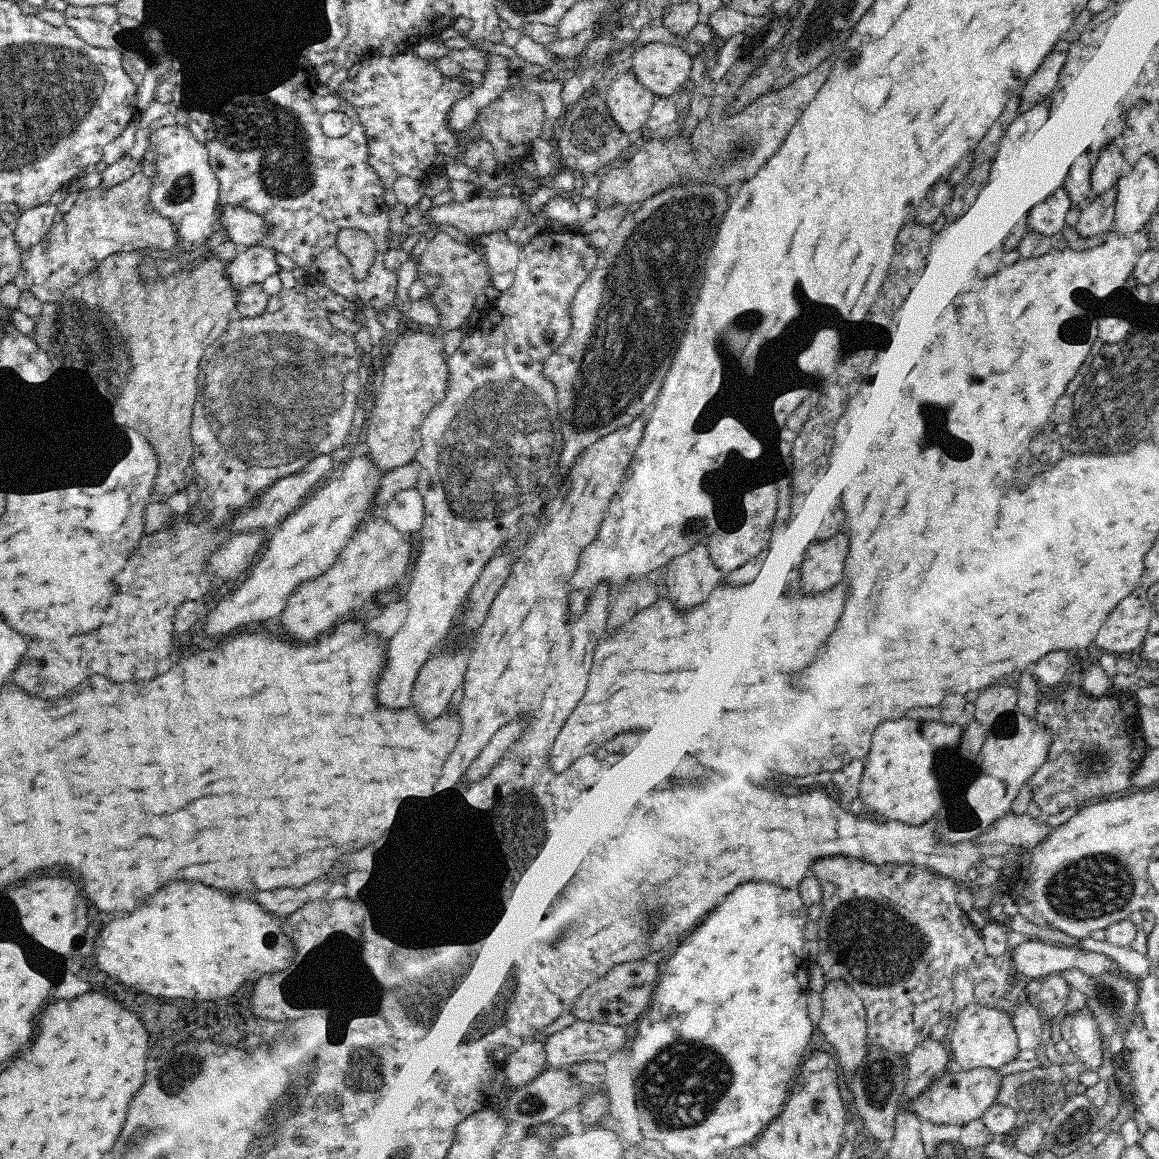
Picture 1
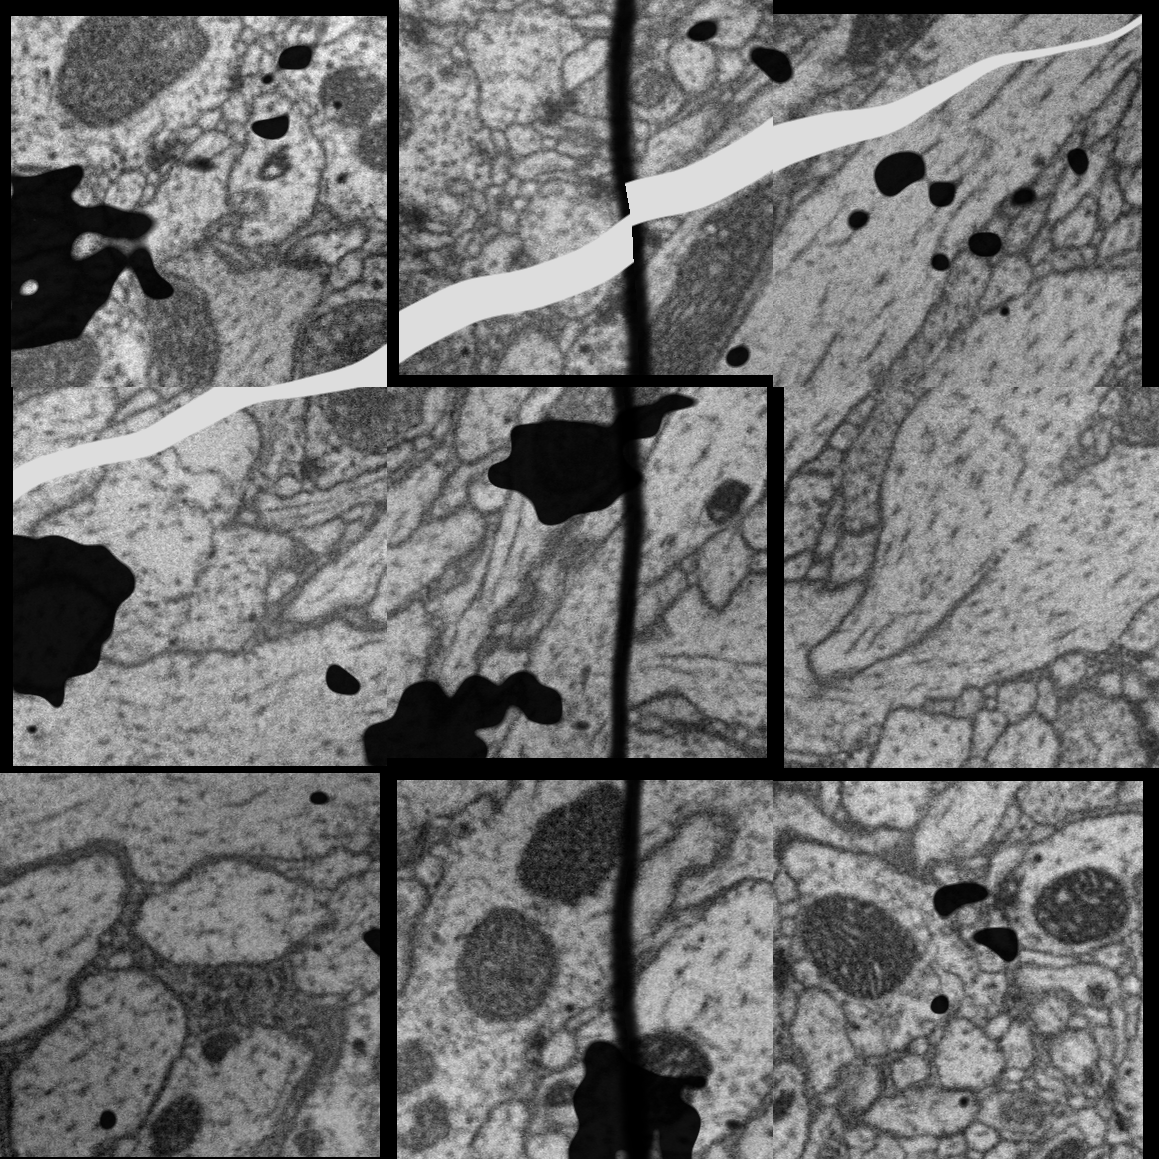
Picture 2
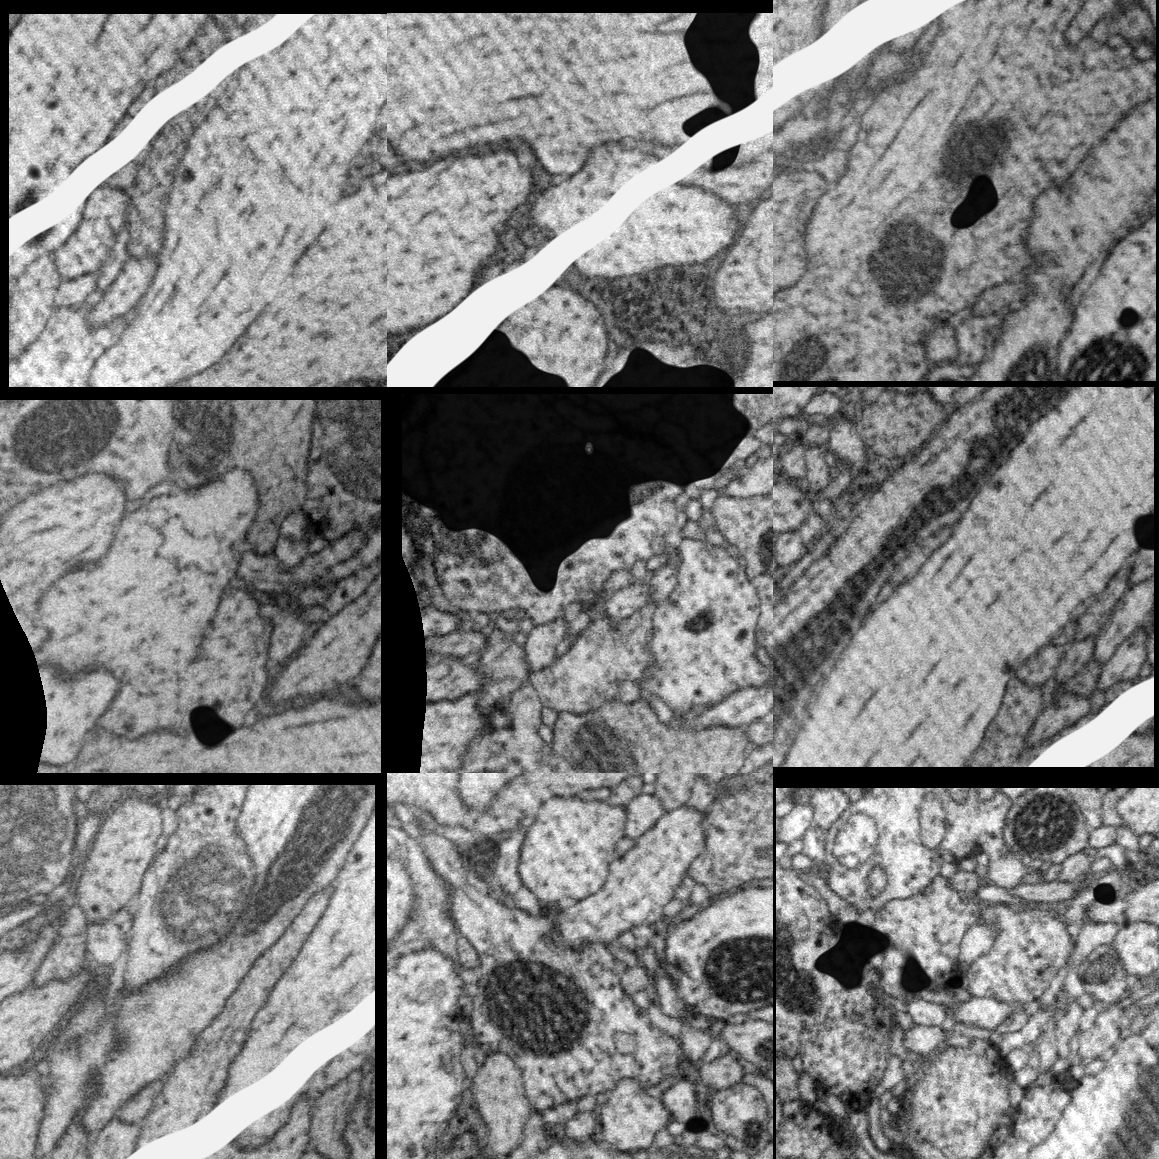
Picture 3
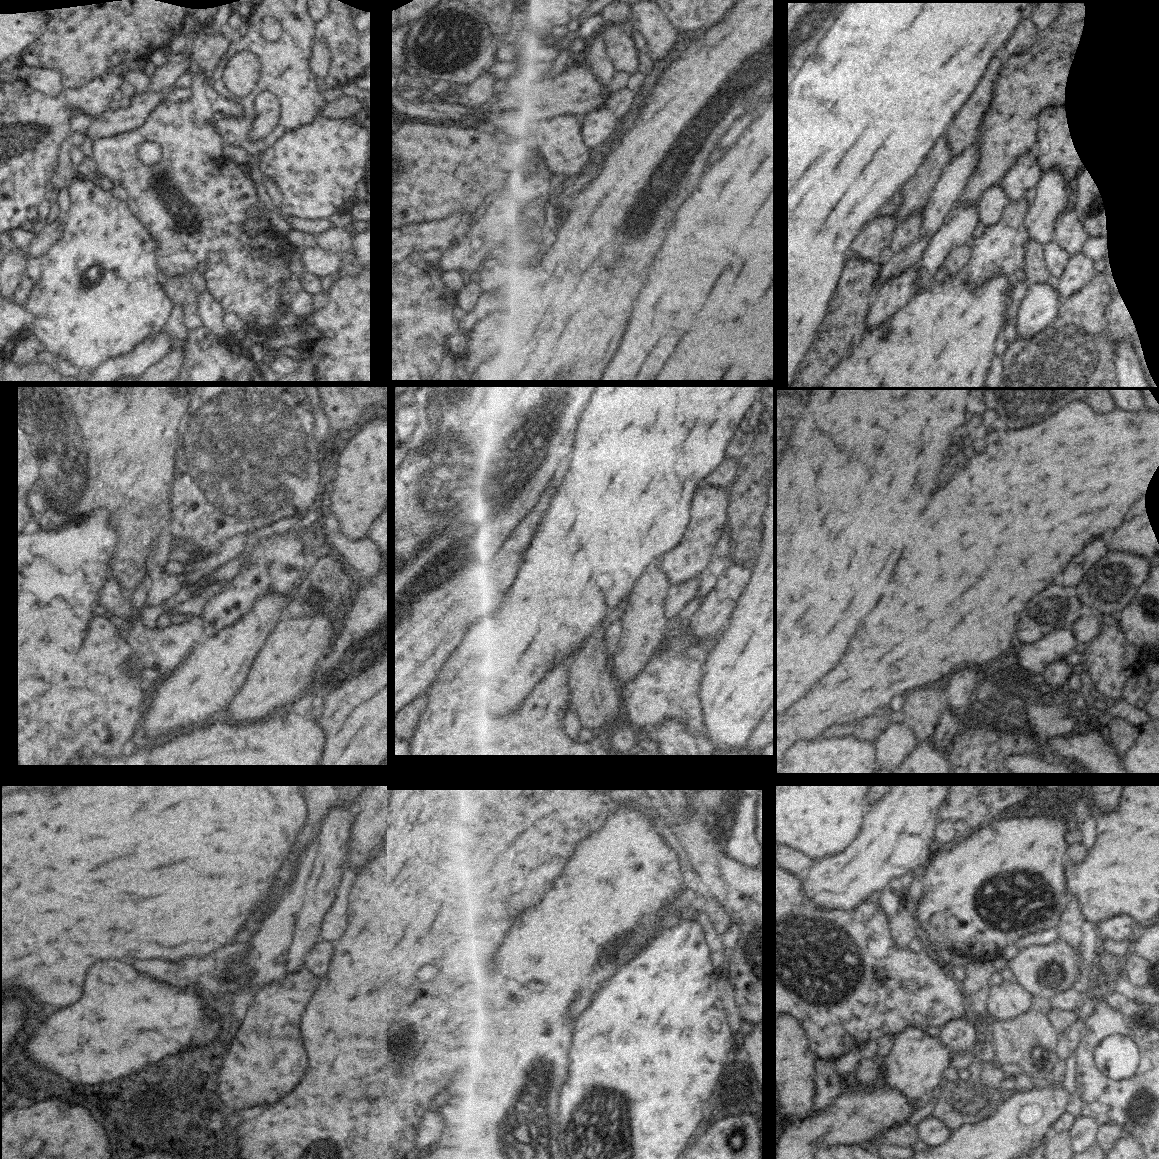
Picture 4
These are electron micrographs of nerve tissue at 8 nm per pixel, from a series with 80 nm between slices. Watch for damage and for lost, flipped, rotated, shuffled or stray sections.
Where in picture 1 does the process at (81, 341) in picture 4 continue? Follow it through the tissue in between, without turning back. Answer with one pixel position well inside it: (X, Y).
(185, 190)

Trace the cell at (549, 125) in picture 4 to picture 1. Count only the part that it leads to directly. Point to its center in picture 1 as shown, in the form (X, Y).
(630, 104)

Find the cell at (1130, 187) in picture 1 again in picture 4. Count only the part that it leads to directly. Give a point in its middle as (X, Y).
(1053, 197)

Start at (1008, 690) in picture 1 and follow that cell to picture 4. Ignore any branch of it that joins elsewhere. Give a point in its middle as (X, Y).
(922, 714)

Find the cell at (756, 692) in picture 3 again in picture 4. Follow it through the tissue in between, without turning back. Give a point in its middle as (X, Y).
(154, 348)

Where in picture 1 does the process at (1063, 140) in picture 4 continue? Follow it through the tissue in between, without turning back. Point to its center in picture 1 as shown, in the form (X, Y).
(1142, 136)

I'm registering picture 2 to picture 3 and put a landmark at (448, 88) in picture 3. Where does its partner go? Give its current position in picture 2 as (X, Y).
(28, 805)

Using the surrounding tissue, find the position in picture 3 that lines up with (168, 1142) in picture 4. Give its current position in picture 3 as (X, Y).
(654, 344)

